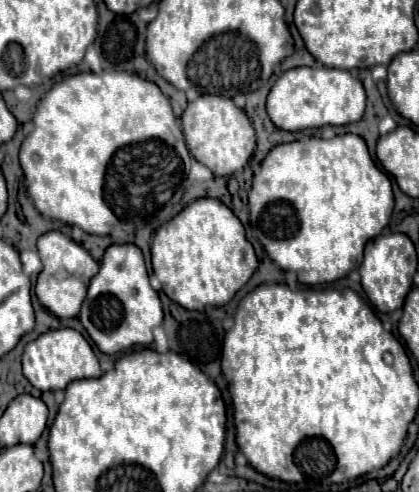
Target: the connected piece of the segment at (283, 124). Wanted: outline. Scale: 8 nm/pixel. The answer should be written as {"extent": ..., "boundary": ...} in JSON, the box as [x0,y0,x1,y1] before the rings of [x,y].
{"extent":[267,66,365,130],"boundary":[[[301,66],[283,72],[273,84],[267,98],[267,112],[273,124],[281,130],[303,130],[321,126],[343,126],[361,120],[365,112],[365,90],[359,78],[349,70],[337,70],[327,66]]]}

